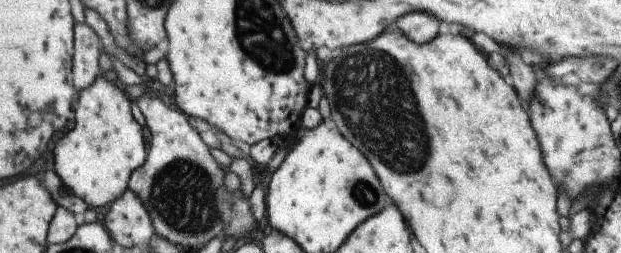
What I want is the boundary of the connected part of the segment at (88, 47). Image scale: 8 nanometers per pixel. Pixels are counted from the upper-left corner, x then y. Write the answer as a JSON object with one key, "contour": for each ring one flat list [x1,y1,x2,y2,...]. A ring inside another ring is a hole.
{"contour":[[85,22,75,27,74,79,75,86,82,91,90,87,102,72,100,55,103,47,100,36]]}

